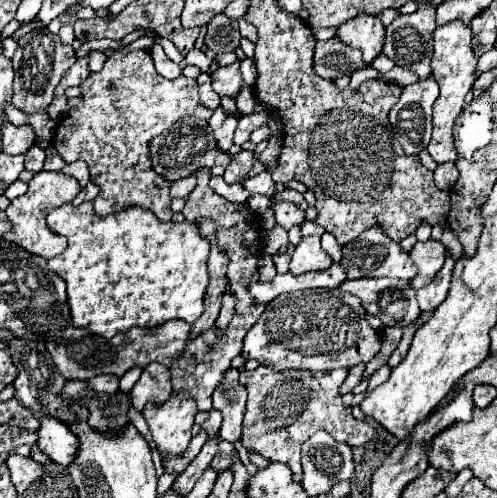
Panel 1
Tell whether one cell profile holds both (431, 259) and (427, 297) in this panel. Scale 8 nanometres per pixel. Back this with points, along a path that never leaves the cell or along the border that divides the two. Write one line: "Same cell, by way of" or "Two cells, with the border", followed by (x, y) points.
Two cells, with the border (416, 291), (429, 285), (433, 278), (437, 276), (437, 272), (444, 264), (447, 250)

